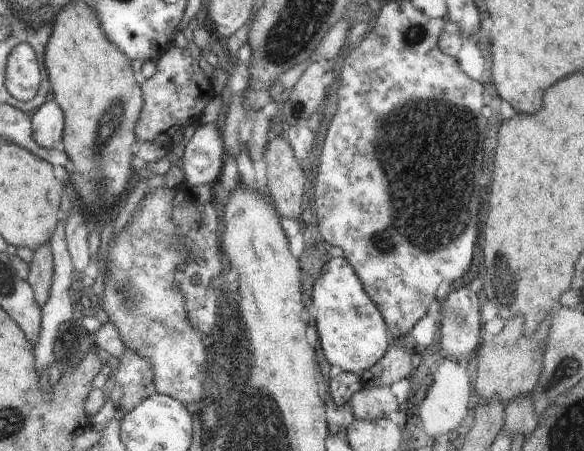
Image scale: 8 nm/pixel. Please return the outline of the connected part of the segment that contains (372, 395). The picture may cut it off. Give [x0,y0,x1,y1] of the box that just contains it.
[349,386,399,420]

